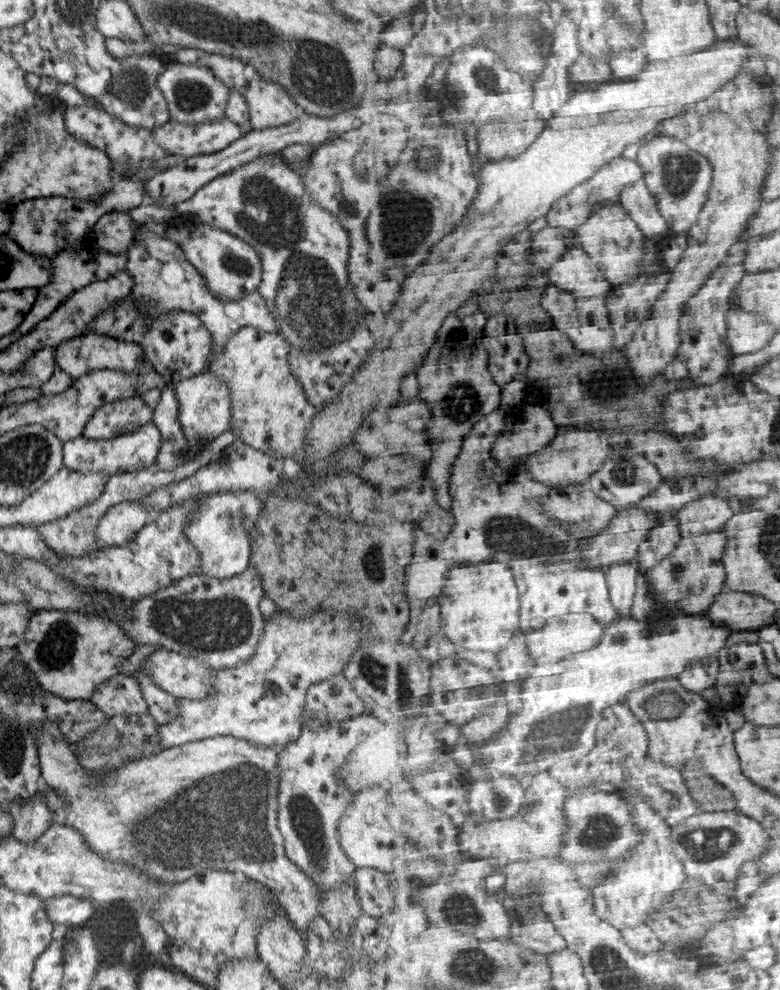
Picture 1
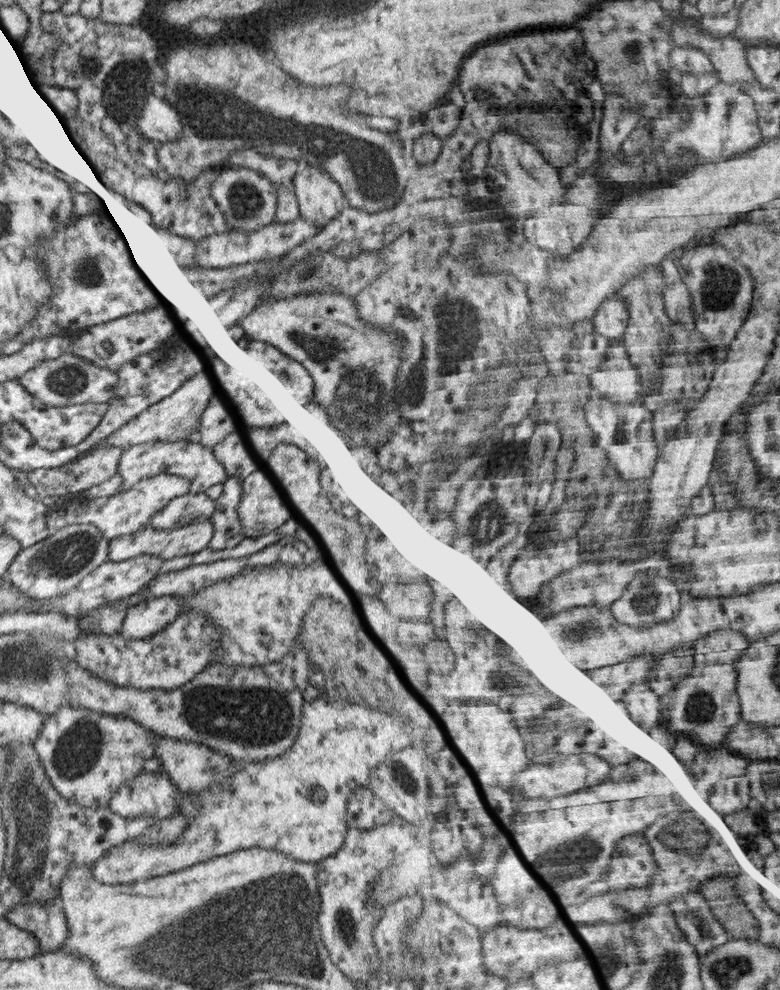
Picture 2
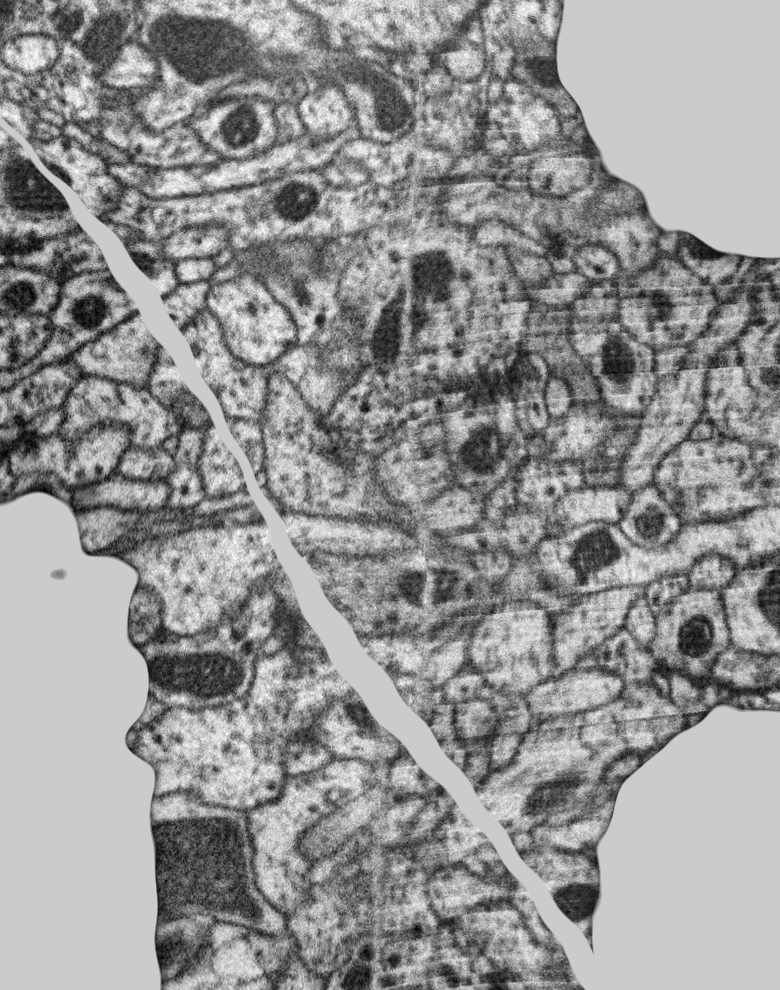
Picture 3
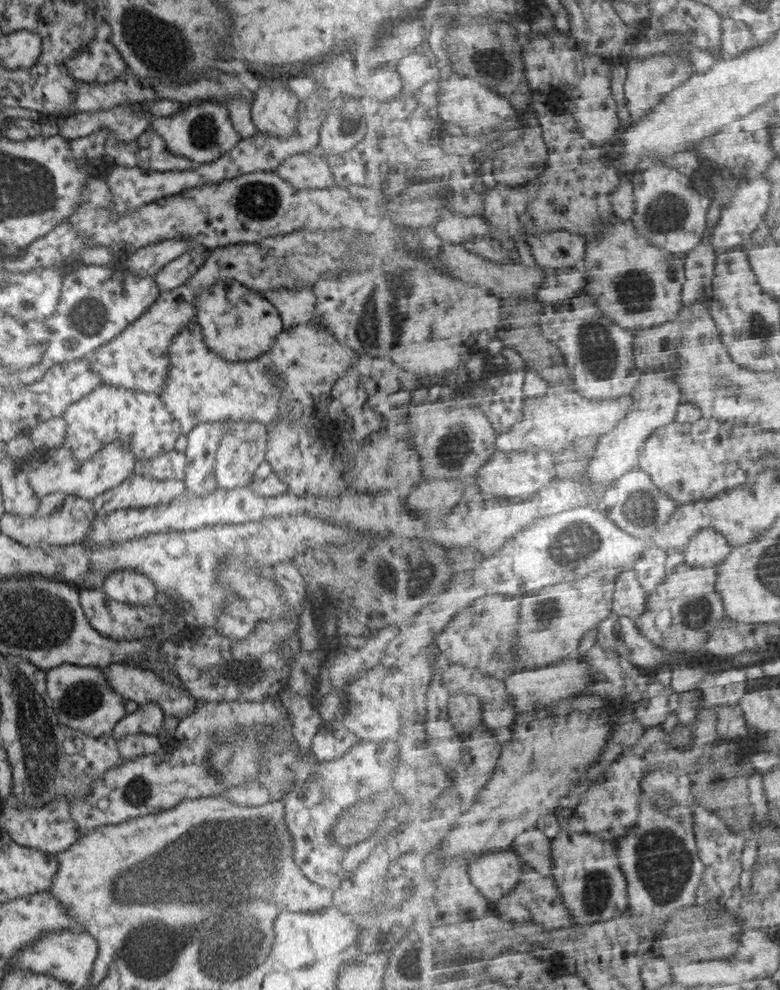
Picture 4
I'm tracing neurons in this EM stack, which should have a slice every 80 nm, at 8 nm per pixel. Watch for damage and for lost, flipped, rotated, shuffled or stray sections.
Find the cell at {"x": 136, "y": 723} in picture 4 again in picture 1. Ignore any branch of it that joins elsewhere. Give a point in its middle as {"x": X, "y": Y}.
{"x": 122, "y": 695}

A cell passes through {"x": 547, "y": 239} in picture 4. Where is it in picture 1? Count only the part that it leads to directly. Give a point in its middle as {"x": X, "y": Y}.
{"x": 606, "y": 188}

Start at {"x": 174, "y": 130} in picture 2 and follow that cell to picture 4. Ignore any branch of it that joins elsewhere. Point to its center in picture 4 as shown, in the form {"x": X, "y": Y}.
{"x": 100, "y": 63}

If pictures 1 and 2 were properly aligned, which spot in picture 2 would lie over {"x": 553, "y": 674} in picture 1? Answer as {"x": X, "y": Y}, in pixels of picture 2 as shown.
{"x": 560, "y": 808}

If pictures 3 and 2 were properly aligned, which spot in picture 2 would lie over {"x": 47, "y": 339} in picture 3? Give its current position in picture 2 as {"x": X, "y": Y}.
{"x": 104, "y": 416}

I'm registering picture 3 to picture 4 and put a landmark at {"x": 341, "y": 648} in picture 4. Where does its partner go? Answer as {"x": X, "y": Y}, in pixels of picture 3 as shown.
{"x": 317, "y": 659}

